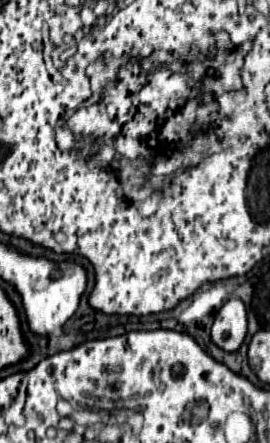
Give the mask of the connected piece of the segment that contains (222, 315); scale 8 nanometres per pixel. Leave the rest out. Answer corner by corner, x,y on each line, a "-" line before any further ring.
230,298
216,314
212,340
226,352
236,352
246,338
246,308
240,298

